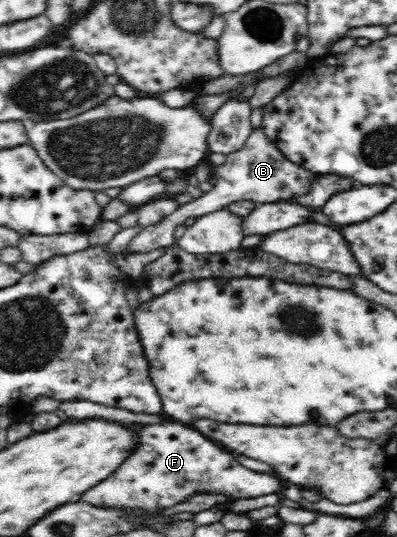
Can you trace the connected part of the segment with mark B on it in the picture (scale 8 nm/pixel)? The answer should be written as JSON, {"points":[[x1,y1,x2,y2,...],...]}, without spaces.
{"points":[[261,128,251,132,246,143,238,151,226,154,224,163,216,166,213,177,216,177,216,184,210,191,181,205,172,215,168,215,159,223,144,227,142,232,130,241,124,254,149,252,157,248,173,246,176,243,173,232,178,226,212,214,213,211,222,210,236,202,256,202,258,205,293,201,294,198,307,194,317,180,317,174,290,162,282,152,278,152]]}

